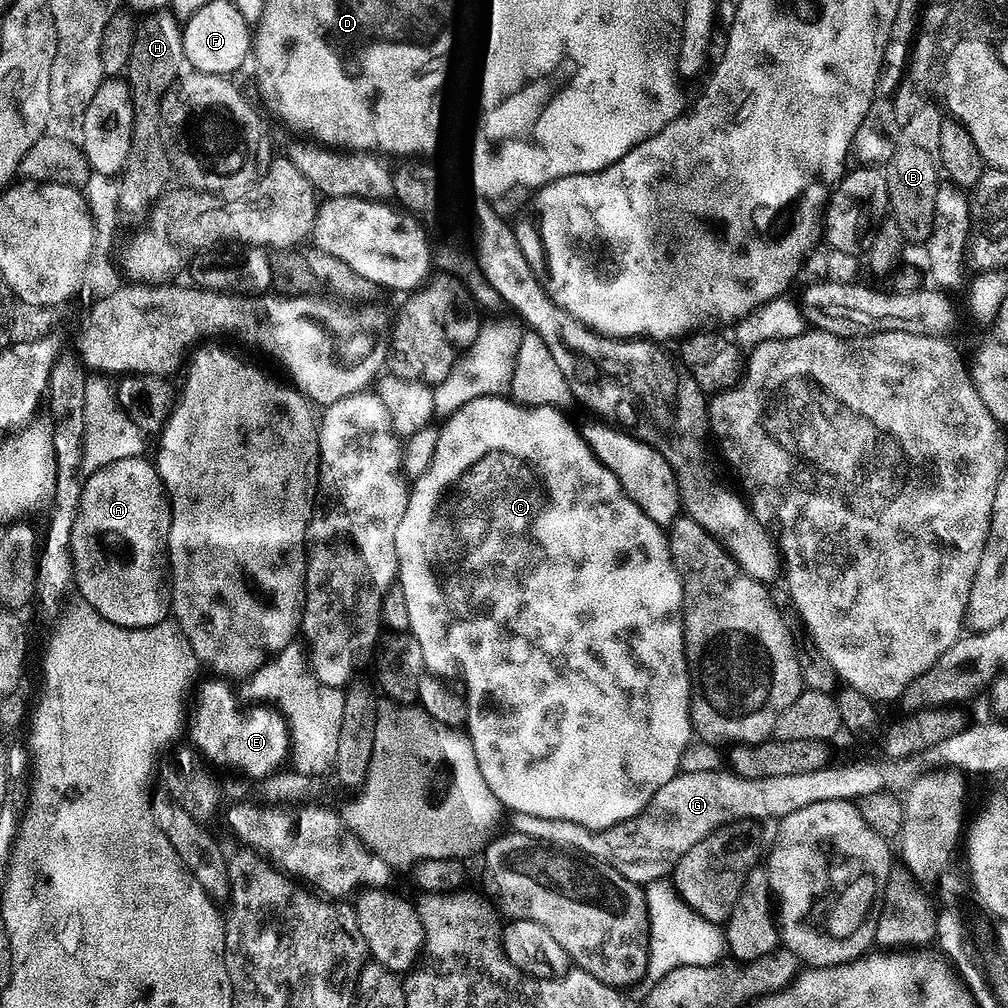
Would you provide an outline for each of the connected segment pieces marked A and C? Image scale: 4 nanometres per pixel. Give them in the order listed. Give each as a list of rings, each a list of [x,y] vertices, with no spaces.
[[[144,456],[122,458],[97,468],[83,481],[80,505],[72,523],[71,575],[79,599],[85,600],[102,618],[127,628],[149,628],[169,619],[172,594],[168,570],[168,535],[172,505],[156,472],[155,463]]]
[[[483,396],[474,398],[474,402],[466,402],[466,406],[459,408],[439,425],[437,434],[437,448],[434,450],[432,464],[426,470],[426,474],[415,477],[411,485],[408,501],[406,502],[406,514],[402,514],[402,522],[398,522],[398,534],[396,535],[396,549],[398,550],[398,582],[402,591],[406,593],[406,607],[410,613],[410,622],[407,631],[418,638],[418,646],[422,646],[425,665],[432,670],[444,668],[447,664],[456,663],[464,671],[464,688],[466,703],[468,706],[468,719],[466,731],[470,742],[474,746],[474,754],[478,758],[478,768],[482,770],[482,778],[486,778],[486,786],[498,798],[498,802],[509,813],[534,814],[534,818],[566,818],[568,822],[578,822],[592,830],[602,830],[614,826],[618,822],[626,822],[634,818],[648,805],[650,798],[670,782],[677,772],[681,771],[684,760],[684,751],[688,743],[694,740],[692,731],[692,719],[690,718],[690,698],[692,697],[692,683],[688,677],[688,659],[684,653],[684,591],[678,570],[672,561],[670,546],[668,545],[668,533],[661,525],[655,524],[648,515],[641,510],[638,502],[634,502],[626,495],[620,485],[620,479],[614,475],[607,465],[595,455],[585,433],[576,429],[559,407],[525,407],[512,398],[504,396]]]

